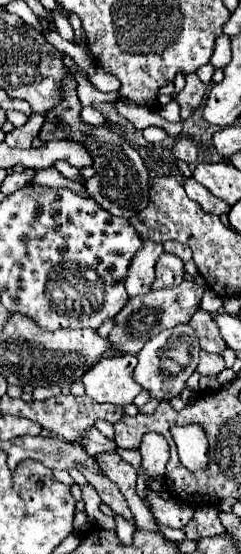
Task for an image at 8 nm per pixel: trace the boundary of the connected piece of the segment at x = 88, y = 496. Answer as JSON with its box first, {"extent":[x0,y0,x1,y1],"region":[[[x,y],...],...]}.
{"extent":[83,486,115,530],"region":[[[83,486],[83,502],[85,502],[85,512],[89,516],[89,520],[93,520],[95,524],[103,524],[103,528],[109,528],[109,530],[115,530],[115,520],[105,516],[101,510],[99,510],[99,504],[101,504],[101,498],[99,494],[95,492],[93,486]]]}

